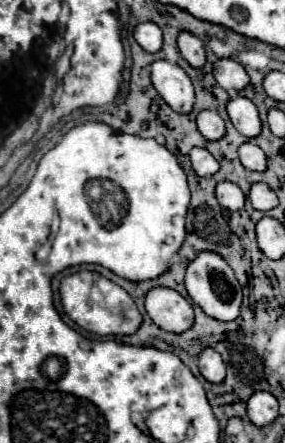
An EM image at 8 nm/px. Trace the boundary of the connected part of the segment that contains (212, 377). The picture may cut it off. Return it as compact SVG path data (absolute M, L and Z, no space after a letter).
M205 348L199 354L199 372L207 382L221 384L225 380L225 364L221 360L221 354L213 348Z

